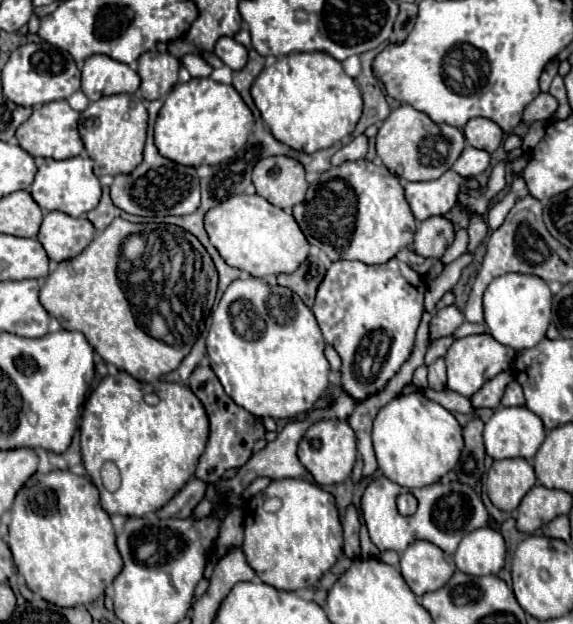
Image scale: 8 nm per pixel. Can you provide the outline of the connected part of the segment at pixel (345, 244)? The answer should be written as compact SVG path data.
M366 159L346 161L340 167L332 167L310 185L306 201L294 207L294 219L298 221L304 237L310 245L318 245L330 261L362 261L366 265L380 265L396 257L398 251L410 247L412 235L416 233L416 219L406 203L404 187L396 175L384 165L376 165Z

